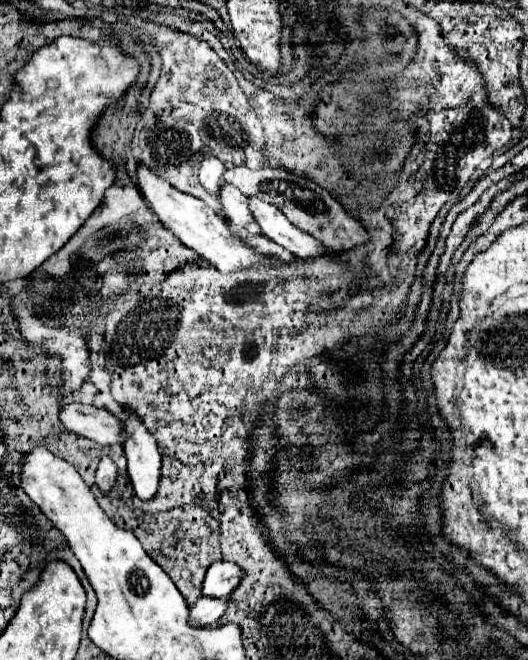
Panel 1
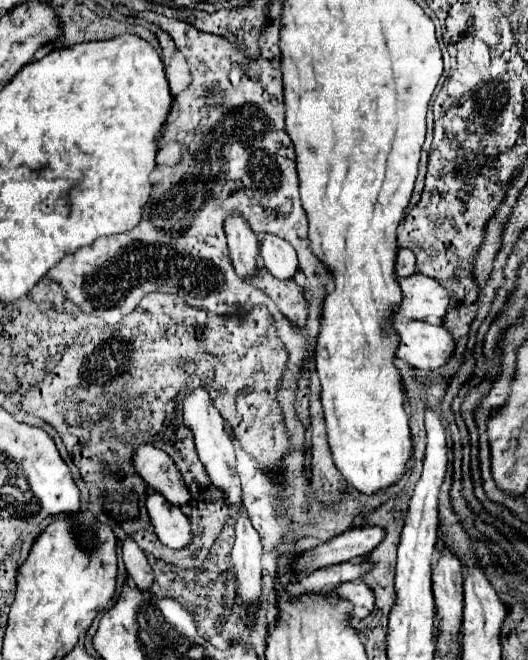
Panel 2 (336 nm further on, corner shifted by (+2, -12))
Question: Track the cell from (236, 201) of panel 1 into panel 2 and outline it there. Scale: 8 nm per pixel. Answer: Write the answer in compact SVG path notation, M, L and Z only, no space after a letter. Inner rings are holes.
M265 234L261 242L261 258L265 260L265 268L275 278L293 278L299 270L299 260L293 246L271 234Z

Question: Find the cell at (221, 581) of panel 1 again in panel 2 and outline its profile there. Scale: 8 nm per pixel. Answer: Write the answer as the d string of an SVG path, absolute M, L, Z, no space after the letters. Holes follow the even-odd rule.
M363 526L363 528L353 528L341 536L331 538L329 542L307 550L297 558L297 572L309 574L313 570L349 562L353 558L367 556L373 552L373 548L385 538L385 528L381 526Z

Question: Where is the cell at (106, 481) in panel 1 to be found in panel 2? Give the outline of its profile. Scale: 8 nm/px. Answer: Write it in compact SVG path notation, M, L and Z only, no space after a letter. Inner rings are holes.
M129 536L123 542L123 562L125 562L131 582L139 590L149 590L153 586L153 580L155 580L153 568L149 566L149 560L143 554L143 550Z

